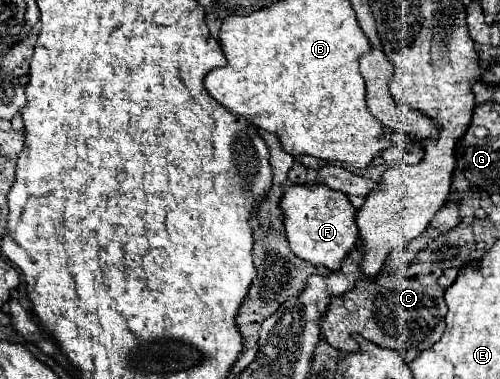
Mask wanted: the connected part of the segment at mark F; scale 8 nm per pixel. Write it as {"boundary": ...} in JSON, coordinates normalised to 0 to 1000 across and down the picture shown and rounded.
{"boundary":[[[574,488],[558,546],[566,557],[566,609],[582,662],[626,699],[646,699],[662,715],[682,710],[686,683],[710,657],[718,631],[710,551],[694,515],[650,488]]]}

